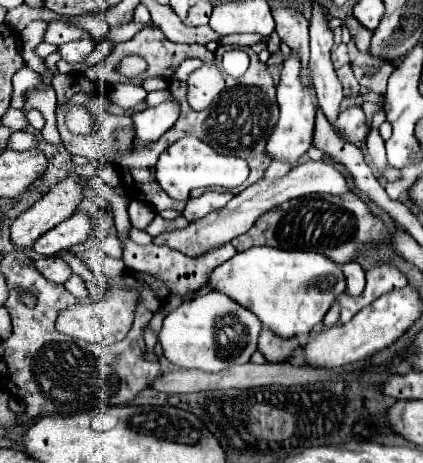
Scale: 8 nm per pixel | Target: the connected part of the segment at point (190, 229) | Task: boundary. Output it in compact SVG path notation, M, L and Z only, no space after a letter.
M322 159L322 161L304 161L300 163L298 167L294 167L288 175L276 179L276 181L268 181L268 179L262 179L250 187L246 187L242 193L234 195L232 201L224 207L224 209L218 209L214 213L210 213L208 217L204 219L198 219L182 229L172 229L172 231L166 231L162 235L156 235L152 239L152 243L156 245L168 245L188 257L196 257L196 255L202 255L204 251L208 251L210 247L220 247L228 241L232 241L234 237L246 233L254 221L266 213L268 209L272 209L274 205L282 205L284 201L288 199L296 199L296 197L302 197L302 195L310 195L310 193L328 193L328 195L342 195L342 193L348 193L350 187L348 187L348 181L346 177L336 169L336 163L330 161L330 159Z

